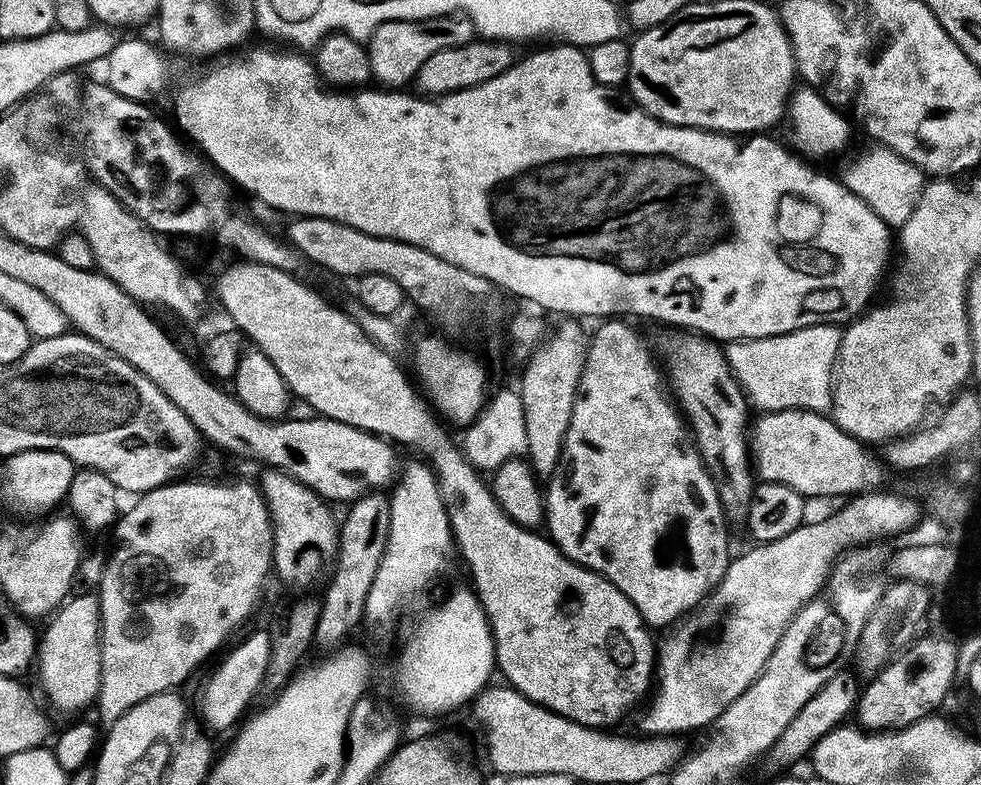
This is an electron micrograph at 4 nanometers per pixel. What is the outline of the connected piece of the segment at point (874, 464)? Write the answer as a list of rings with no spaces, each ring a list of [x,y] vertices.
[[[787,408],[784,412],[766,412],[750,428],[750,460],[761,481],[778,482],[798,490],[801,496],[855,496],[877,491],[883,487],[885,465],[870,456],[865,445],[842,431],[839,424],[818,412],[803,412],[800,408]]]

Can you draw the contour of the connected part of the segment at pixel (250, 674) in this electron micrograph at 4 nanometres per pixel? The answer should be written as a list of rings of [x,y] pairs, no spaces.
[[[267,631],[252,632],[237,648],[231,648],[223,653],[224,661],[209,674],[200,692],[199,719],[216,732],[224,732],[228,727],[231,729],[249,711],[248,703],[261,691],[260,683],[263,681],[266,662],[269,661],[270,638]]]

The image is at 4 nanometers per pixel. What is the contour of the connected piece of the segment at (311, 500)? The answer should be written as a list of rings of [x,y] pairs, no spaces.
[[[268,470],[265,473],[265,482],[272,484],[266,488],[266,499],[268,516],[272,519],[272,559],[275,575],[280,575],[281,582],[289,584],[292,588],[304,588],[307,584],[314,583],[324,571],[327,573],[336,559],[340,538],[338,516],[336,518],[335,514],[328,509],[331,508],[329,501],[319,496],[312,488],[289,478],[284,472]]]

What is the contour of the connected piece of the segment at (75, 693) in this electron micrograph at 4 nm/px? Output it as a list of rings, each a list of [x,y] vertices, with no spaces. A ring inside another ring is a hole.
[[[73,595],[60,606],[49,619],[49,626],[37,645],[36,671],[38,680],[49,702],[62,712],[76,712],[95,701],[100,689],[101,644],[100,644],[100,599],[97,595]]]

